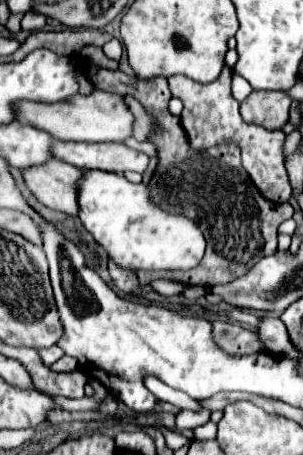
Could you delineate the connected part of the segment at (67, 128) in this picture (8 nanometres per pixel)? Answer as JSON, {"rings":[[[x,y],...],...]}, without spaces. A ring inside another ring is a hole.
{"rings":[[[95,89],[91,95],[75,95],[61,103],[21,103],[21,119],[37,129],[51,133],[61,141],[83,141],[83,143],[125,143],[133,137],[135,115],[127,107],[121,95],[113,95]]]}

